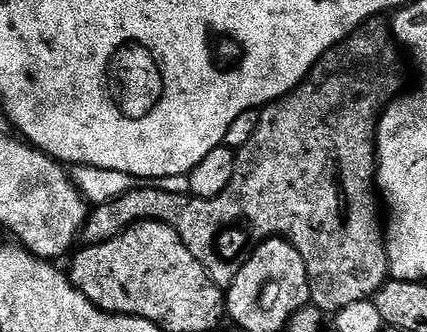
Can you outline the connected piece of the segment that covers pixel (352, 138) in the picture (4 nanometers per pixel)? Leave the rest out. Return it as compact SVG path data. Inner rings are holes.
M383 19L364 21L360 28L351 33L344 41L332 47L312 67L311 74L297 88L291 93L285 94L284 97L278 97L271 104L263 106L259 114L257 131L253 131L253 139L249 139L249 143L242 145L236 152L235 174L229 187L225 187L225 191L221 195L217 195L213 199L201 199L200 197L192 197L183 191L174 193L173 191L156 189L154 184L149 183L143 189L134 189L109 203L94 206L83 225L82 244L84 246L100 245L116 237L118 233L132 229L141 221L160 221L173 227L173 231L177 231L177 235L181 235L185 247L189 247L189 251L195 256L197 263L201 263L201 267L205 267L205 271L215 280L216 285L226 287L233 283L233 279L237 279L237 271L241 271L241 267L245 267L245 263L251 258L255 248L262 245L270 237L281 237L293 247L297 247L301 259L305 259L305 267L309 275L309 287L311 288L311 304L325 310L329 315L334 315L345 307L349 307L349 303L361 303L374 298L377 290L389 279L387 242L385 229L381 224L381 201L377 196L377 138L379 136L379 119L383 115L383 110L396 97L400 96L402 90L399 88L403 85L403 61L399 58L399 53L401 54L401 46L396 41L390 24L386 20L384 22Z

